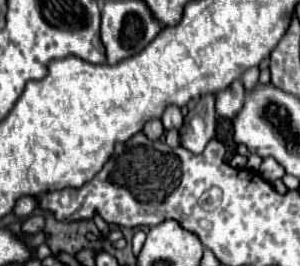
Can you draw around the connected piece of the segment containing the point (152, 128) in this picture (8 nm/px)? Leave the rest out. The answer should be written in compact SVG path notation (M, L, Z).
M152 119L152 121L148 121L146 125L144 125L144 135L148 137L148 139L160 139L162 135L164 135L164 125L162 125L162 121L160 119Z

